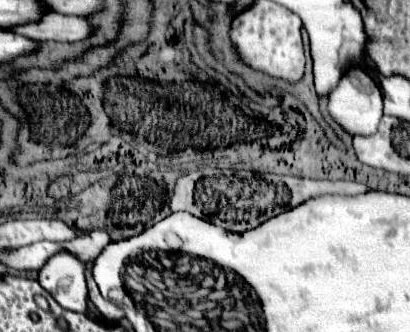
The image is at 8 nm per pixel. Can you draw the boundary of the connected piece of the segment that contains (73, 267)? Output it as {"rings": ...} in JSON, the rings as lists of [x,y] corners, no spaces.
{"rings":[[[70,253],[54,255],[40,271],[38,283],[64,307],[70,311],[86,313],[88,289],[84,277],[84,263],[80,263]]]}

